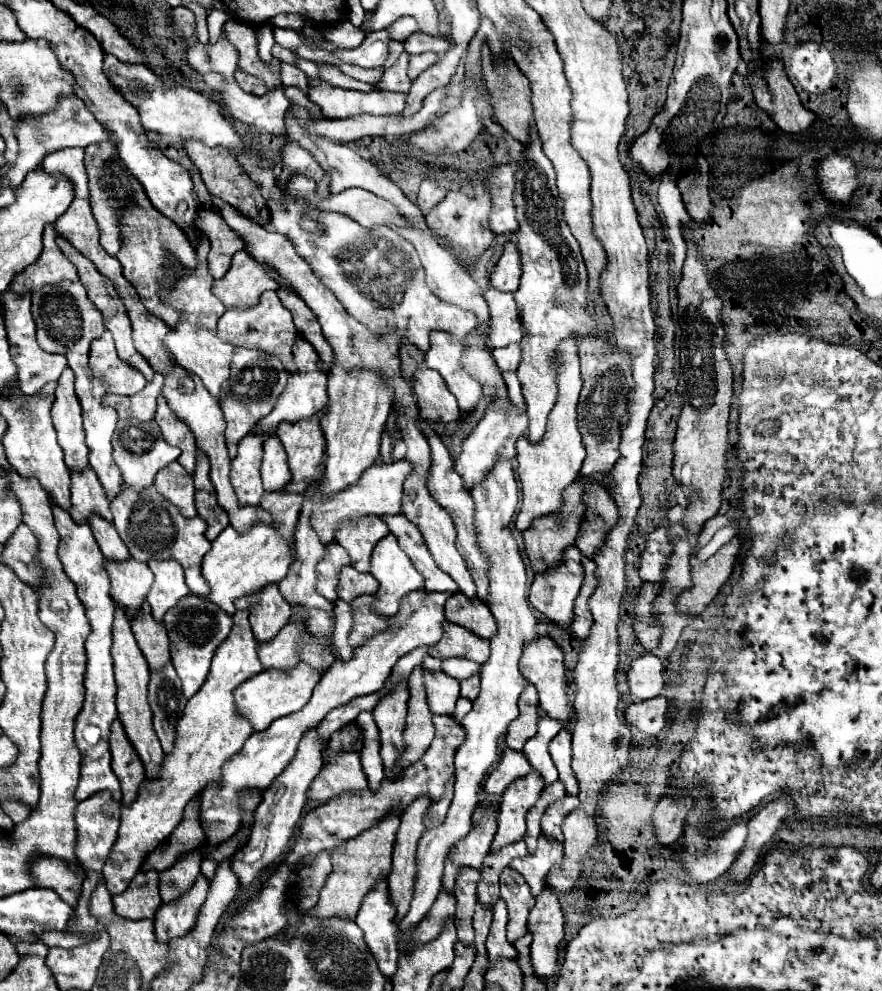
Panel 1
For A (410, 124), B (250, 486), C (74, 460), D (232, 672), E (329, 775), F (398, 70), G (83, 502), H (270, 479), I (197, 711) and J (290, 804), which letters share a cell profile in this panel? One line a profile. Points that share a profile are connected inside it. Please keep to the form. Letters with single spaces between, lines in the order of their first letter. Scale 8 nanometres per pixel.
A
B
C
D I
E
F
G
H
J

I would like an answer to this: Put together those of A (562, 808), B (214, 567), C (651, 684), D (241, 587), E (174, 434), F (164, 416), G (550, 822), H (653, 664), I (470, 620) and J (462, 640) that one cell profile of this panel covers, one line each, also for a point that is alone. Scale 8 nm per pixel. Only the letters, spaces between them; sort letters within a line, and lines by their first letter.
A G
B D
C H
E F
I
J

